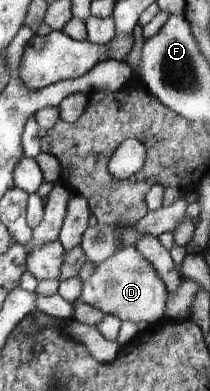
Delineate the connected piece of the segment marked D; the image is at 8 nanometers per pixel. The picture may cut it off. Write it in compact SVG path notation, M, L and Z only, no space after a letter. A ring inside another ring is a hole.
M121 245L108 261L95 265L96 271L84 283L83 300L106 314L114 314L125 321L161 320L167 304L166 283L137 245Z

